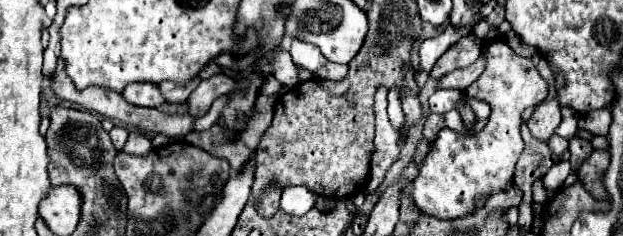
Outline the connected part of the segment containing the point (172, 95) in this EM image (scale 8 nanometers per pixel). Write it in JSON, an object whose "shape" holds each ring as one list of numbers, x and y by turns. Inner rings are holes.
{"shape":[[199,78,187,86,175,86,175,82,161,82,159,88,167,98,167,102,187,102,189,94,197,88,197,84,199,84]]}

